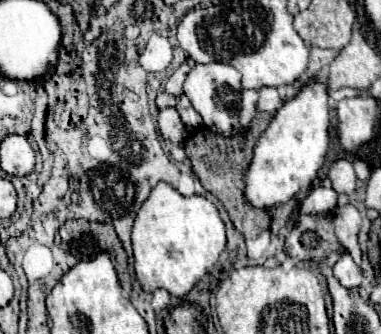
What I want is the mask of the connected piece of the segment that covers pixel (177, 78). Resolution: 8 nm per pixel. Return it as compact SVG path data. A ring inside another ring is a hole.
M182 64L182 66L170 76L170 80L166 82L166 92L172 94L172 96L180 96L180 94L182 94L182 84L184 84L188 72L190 72L190 66L188 66L188 64Z

